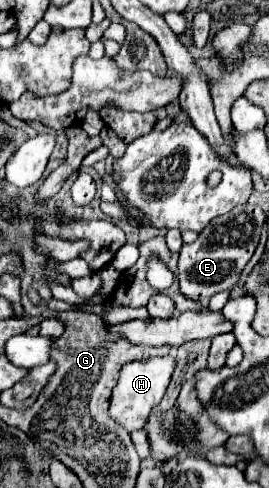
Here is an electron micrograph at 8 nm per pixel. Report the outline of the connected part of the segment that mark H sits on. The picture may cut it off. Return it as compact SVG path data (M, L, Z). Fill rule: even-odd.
M166 356L166 358L148 358L148 360L134 360L122 366L120 370L120 380L112 390L112 398L110 398L110 406L108 406L108 416L124 426L128 432L134 430L142 430L150 412L154 410L154 406L160 404L168 384L170 384L170 376L174 372L174 356Z

